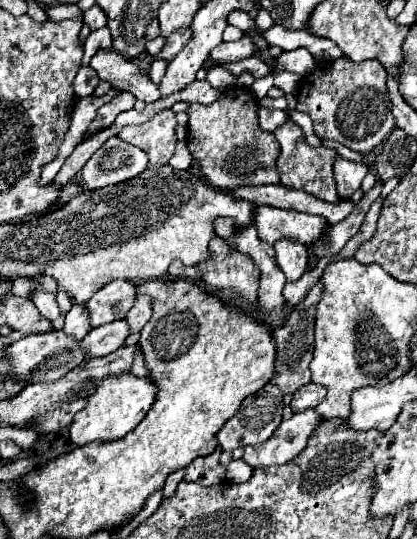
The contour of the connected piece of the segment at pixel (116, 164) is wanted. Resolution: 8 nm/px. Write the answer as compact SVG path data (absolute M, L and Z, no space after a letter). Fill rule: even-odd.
M110 137L82 167L82 185L86 189L102 189L128 181L146 169L148 157L142 149Z

